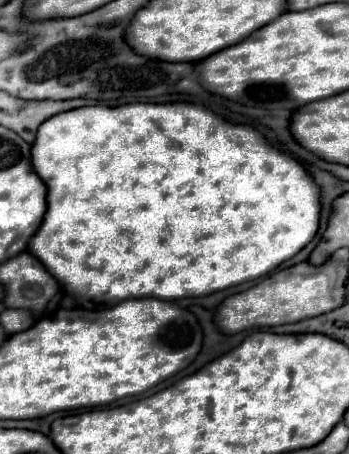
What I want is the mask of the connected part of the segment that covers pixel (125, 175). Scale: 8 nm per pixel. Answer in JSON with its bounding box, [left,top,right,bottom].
[26,103,320,307]

